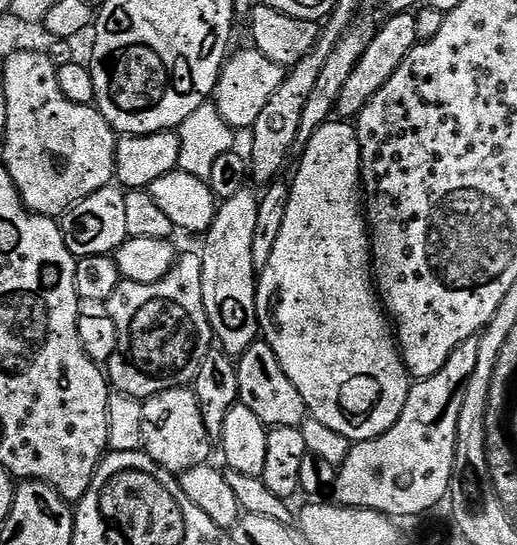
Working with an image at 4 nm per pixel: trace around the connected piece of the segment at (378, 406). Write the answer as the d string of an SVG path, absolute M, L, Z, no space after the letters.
M329 121L324 123L310 137L308 144L299 152L300 168L296 176L290 179L288 204L286 205L286 221L282 221L282 233L278 233L278 241L274 244L274 253L270 253L270 265L259 272L256 284L256 308L258 309L258 321L262 332L263 342L274 349L274 357L282 365L286 377L294 381L294 389L302 393L302 401L308 406L308 415L311 418L322 421L322 425L329 426L342 437L346 437L352 443L361 443L367 439L378 437L386 433L398 421L402 409L408 400L408 394L413 385L413 380L408 374L408 366L404 363L404 357L400 353L398 340L394 334L393 324L378 298L377 288L374 286L374 268L370 254L370 227L362 214L362 180L360 177L360 146L356 136L356 128L351 122Z

